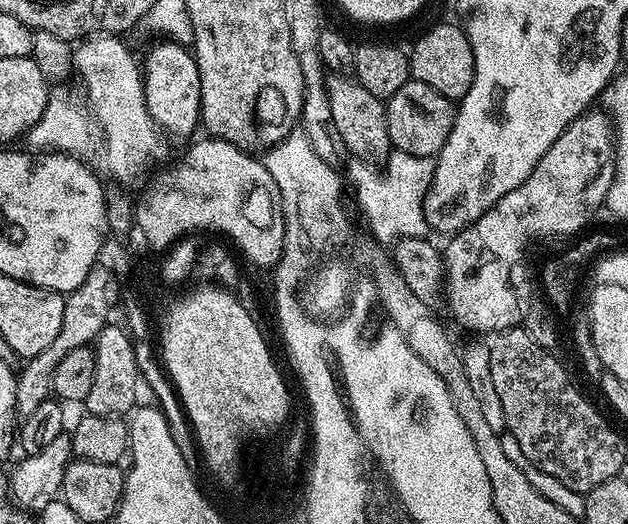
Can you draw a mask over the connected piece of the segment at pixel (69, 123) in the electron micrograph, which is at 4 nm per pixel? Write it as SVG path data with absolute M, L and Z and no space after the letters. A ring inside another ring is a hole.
M106 33L84 38L73 51L73 71L76 76L79 74L83 91L70 91L65 87L67 85L52 86L41 121L30 127L25 136L26 146L30 150L36 153L62 151L64 155L72 155L87 164L96 175L104 180L109 179L107 181L115 185L127 185L131 179L147 174L149 167L165 155L161 128L147 108L140 64L137 59L135 63L130 49L121 40L119 35Z

